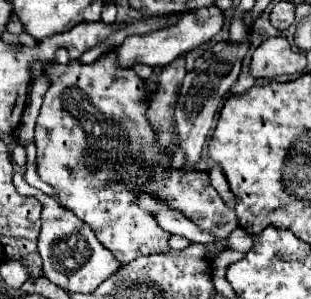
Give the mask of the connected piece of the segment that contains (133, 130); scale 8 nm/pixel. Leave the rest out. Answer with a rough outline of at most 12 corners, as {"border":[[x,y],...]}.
{"border":[[55,64],[37,174],[127,264],[170,250],[149,192],[217,240],[209,174],[173,168],[145,80]]}

